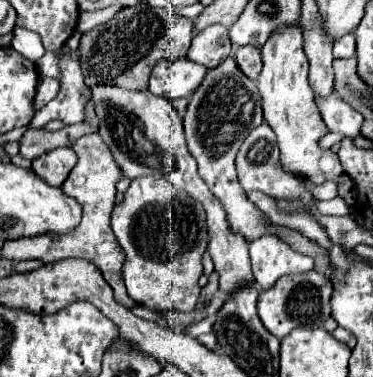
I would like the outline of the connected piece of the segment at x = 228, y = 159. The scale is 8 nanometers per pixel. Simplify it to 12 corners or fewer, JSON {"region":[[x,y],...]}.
{"region":[[229,56],[183,116],[199,176],[247,240],[277,234],[329,276],[327,250],[267,226],[235,156],[263,122],[257,84]]}

